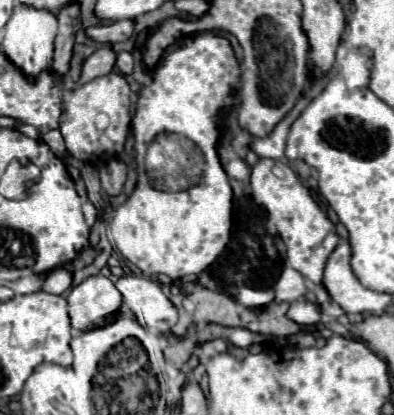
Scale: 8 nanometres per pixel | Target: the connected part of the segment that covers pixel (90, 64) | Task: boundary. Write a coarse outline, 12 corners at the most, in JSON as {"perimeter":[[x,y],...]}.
{"perimeter":[[100,46],[84,62],[80,82],[114,70],[116,52]]}

